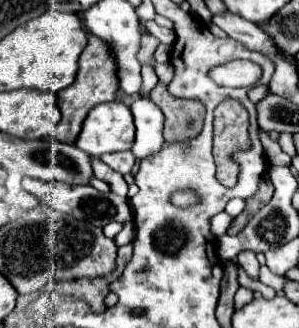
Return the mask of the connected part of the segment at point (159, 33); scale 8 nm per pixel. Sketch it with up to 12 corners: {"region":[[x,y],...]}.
{"region":[[153,20],[147,22],[163,44],[173,44],[173,30],[157,26]]}

